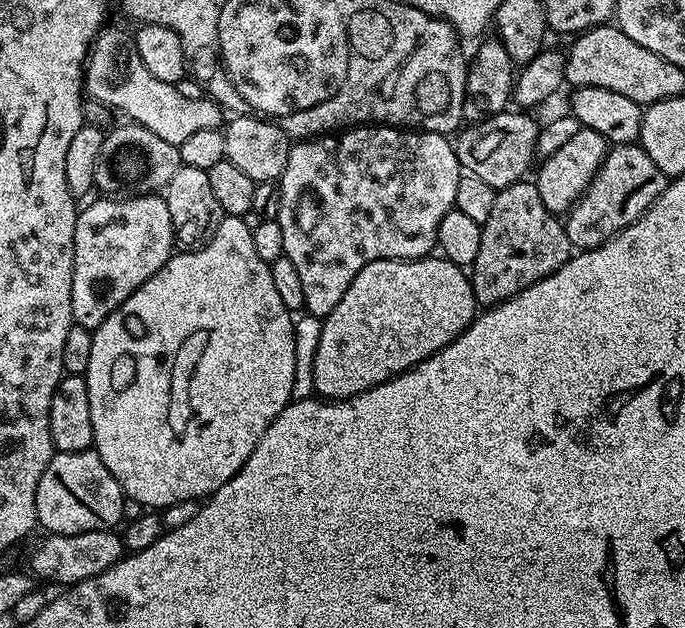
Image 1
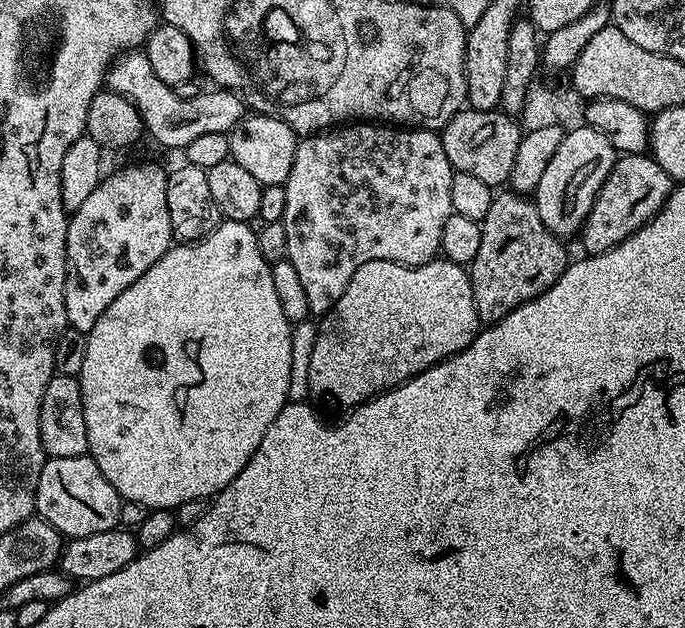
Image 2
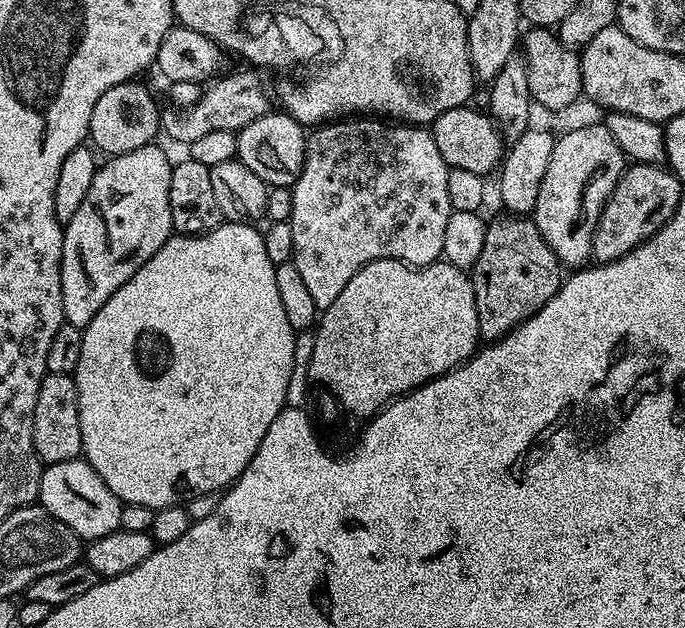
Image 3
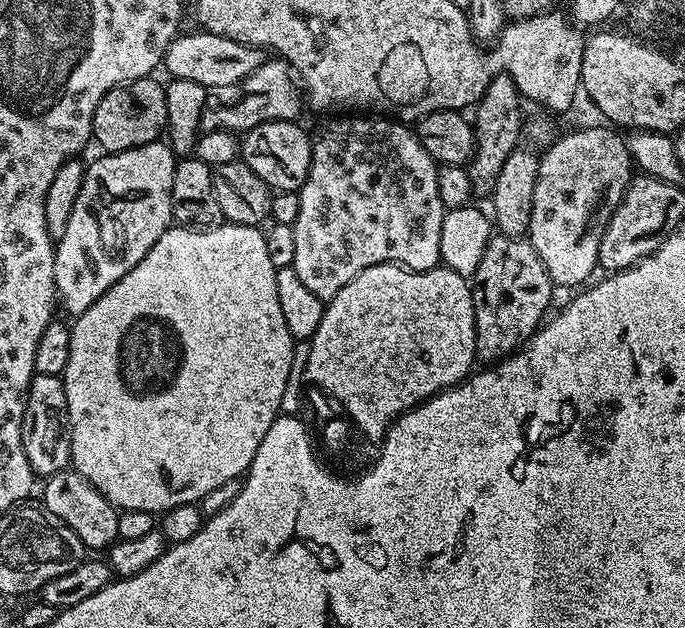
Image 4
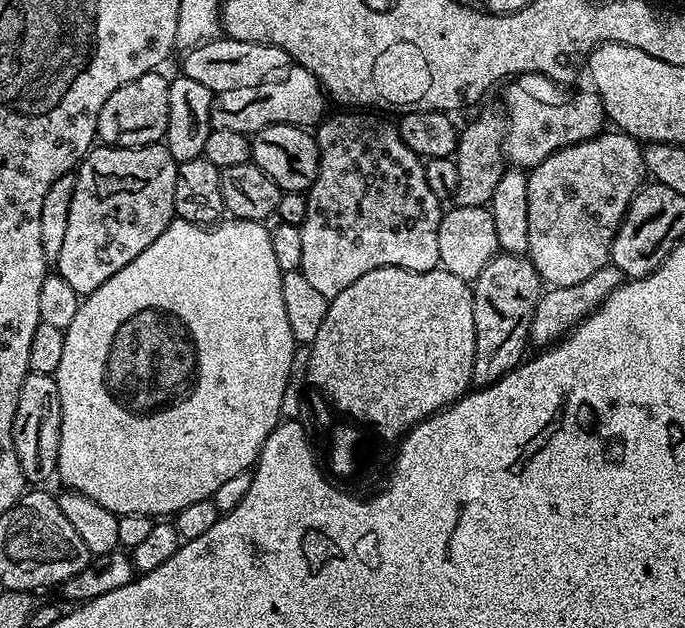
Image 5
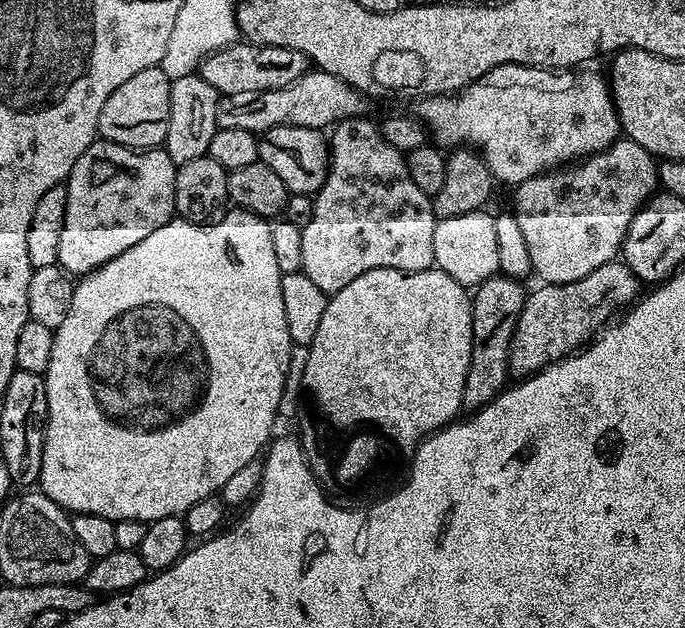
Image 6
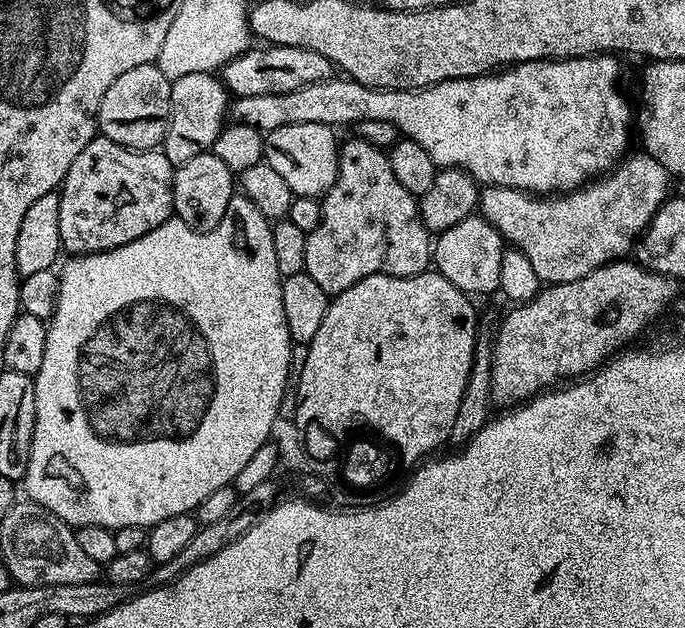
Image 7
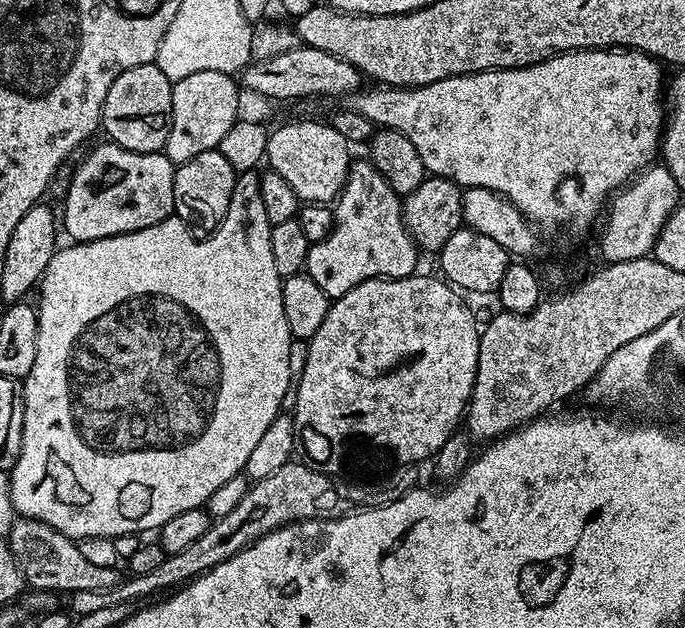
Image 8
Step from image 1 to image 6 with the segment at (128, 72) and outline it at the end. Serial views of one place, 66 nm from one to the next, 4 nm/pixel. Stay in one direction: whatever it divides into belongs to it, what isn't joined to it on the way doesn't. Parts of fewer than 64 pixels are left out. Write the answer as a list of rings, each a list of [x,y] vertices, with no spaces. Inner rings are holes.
[[[309,70],[302,74],[302,78],[298,78],[298,82],[290,82],[290,86],[282,86],[278,90],[220,96],[216,123],[222,128],[250,130],[257,134],[269,132],[271,128],[278,126],[306,126],[328,130],[343,120],[365,115],[369,111],[368,104],[369,97],[357,88],[350,87],[342,78],[319,70]]]

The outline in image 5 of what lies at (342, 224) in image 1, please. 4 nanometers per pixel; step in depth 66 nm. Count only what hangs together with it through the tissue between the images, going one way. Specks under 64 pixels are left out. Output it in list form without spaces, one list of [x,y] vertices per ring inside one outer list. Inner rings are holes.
[[[360,110],[352,111],[356,112],[344,112],[341,116],[329,115],[327,118],[321,120],[315,129],[316,145],[320,151],[320,165],[318,166],[316,180],[306,193],[308,198],[306,218],[300,223],[299,227],[302,234],[302,262],[298,271],[322,295],[329,298],[342,294],[342,290],[346,290],[346,286],[350,286],[350,282],[358,282],[358,278],[362,278],[362,274],[370,274],[370,270],[405,268],[411,272],[431,272],[440,263],[440,255],[438,254],[438,226],[440,225],[440,217],[442,215],[442,201],[434,194],[434,190],[430,190],[430,182],[426,182],[426,174],[424,173],[425,161],[421,157],[416,156],[414,150],[410,150],[410,146],[406,146],[406,142],[402,142],[399,127],[395,123],[387,124],[386,121],[379,120],[376,117],[379,115],[376,114],[365,114]]]

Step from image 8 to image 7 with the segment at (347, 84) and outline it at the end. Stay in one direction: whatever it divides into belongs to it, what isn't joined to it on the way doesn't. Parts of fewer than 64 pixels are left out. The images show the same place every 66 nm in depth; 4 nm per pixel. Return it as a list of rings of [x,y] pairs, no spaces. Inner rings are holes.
[[[252,46],[234,57],[222,69],[222,83],[233,97],[257,96],[258,94],[290,94],[290,90],[302,90],[314,82],[331,80],[334,66],[322,54],[298,46]],[[260,47],[260,48],[256,48]]]

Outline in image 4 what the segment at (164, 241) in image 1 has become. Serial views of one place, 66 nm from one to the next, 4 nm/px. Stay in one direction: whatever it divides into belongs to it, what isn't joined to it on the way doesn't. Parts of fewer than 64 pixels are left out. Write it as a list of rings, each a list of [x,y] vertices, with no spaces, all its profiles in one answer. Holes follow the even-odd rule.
[[[155,142],[121,152],[100,154],[93,164],[85,167],[82,190],[78,190],[70,222],[66,222],[66,234],[62,234],[62,238],[54,244],[56,294],[69,317],[75,318],[90,310],[90,306],[94,306],[94,302],[98,302],[98,298],[102,298],[102,294],[118,282],[118,278],[130,274],[130,270],[134,270],[146,254],[150,254],[150,246],[154,246],[154,242],[158,242],[158,238],[173,227],[172,187],[177,159],[177,153],[167,143]]]

